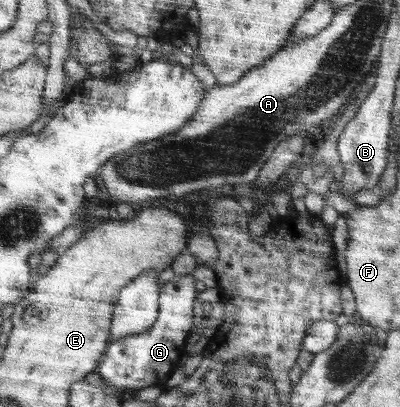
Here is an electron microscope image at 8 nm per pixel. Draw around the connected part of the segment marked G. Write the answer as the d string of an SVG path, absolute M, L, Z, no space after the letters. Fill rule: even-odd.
M192 273L184 274L177 281L163 286L161 312L159 320L144 333L133 335L109 344L109 350L98 367L98 373L105 379L106 385L124 391L125 389L146 389L164 384L180 366L180 357L184 356L184 343L188 331L192 329L192 303L196 287Z

